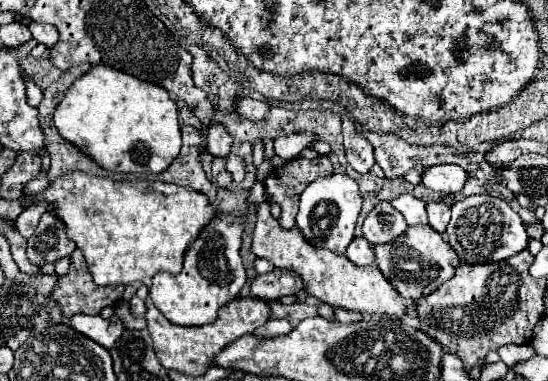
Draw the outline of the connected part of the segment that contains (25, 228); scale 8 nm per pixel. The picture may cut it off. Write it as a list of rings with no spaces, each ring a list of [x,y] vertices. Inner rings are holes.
[[[38,201],[38,203],[34,203],[34,205],[30,205],[30,207],[26,207],[22,213],[20,213],[20,217],[16,219],[16,229],[18,229],[18,233],[22,235],[22,237],[32,237],[32,233],[36,231],[36,227],[38,227],[38,221],[40,221],[40,217],[42,217],[42,213],[48,209],[48,203],[46,201]]]

